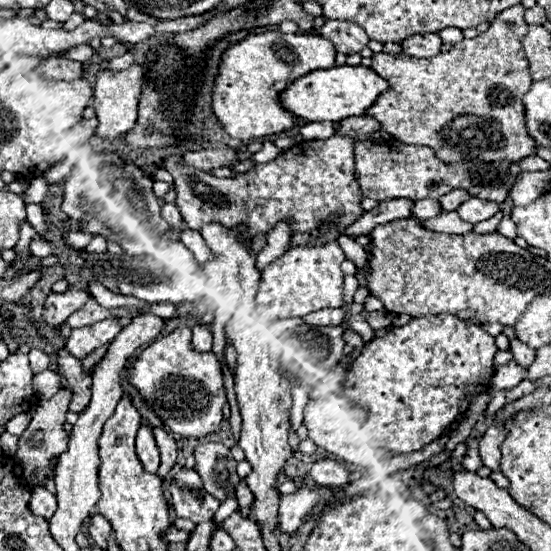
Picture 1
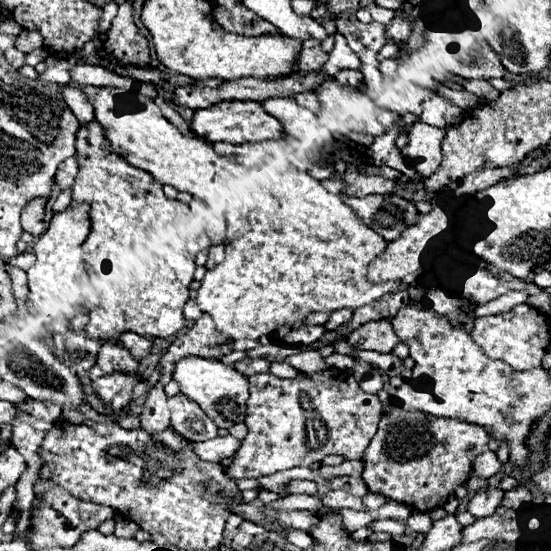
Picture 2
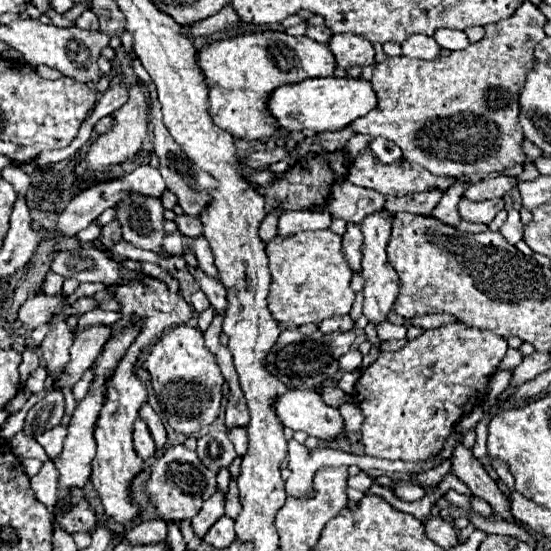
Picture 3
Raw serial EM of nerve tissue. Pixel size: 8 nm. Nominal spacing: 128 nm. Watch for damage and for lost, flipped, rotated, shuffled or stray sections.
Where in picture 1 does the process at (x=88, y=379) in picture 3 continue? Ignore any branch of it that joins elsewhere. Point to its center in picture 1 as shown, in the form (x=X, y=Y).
(x=98, y=354)

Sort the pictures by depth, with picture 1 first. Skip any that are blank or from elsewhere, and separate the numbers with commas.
1, 3, 2

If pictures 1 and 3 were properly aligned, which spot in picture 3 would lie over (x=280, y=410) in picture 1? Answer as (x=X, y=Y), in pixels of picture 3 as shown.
(x=275, y=404)

